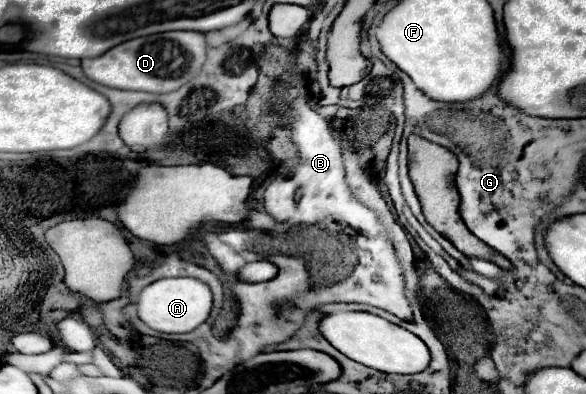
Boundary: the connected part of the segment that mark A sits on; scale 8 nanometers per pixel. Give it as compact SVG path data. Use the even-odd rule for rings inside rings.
M162 278L142 288L136 300L138 318L156 332L192 332L198 328L212 310L210 288L196 278Z

